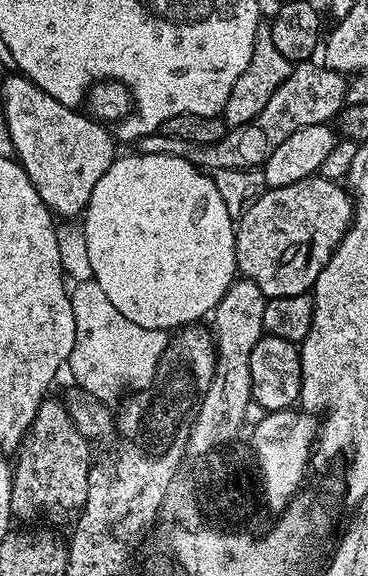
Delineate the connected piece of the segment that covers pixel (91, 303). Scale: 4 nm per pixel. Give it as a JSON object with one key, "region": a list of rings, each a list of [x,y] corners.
{"region":[[[86,280],[70,290],[73,319],[77,323],[69,362],[75,376],[74,384],[108,403],[118,402],[128,391],[150,390],[161,355],[167,350],[168,330],[137,327],[137,323],[129,323],[129,319],[109,303],[109,295],[101,291],[96,281]]]}

